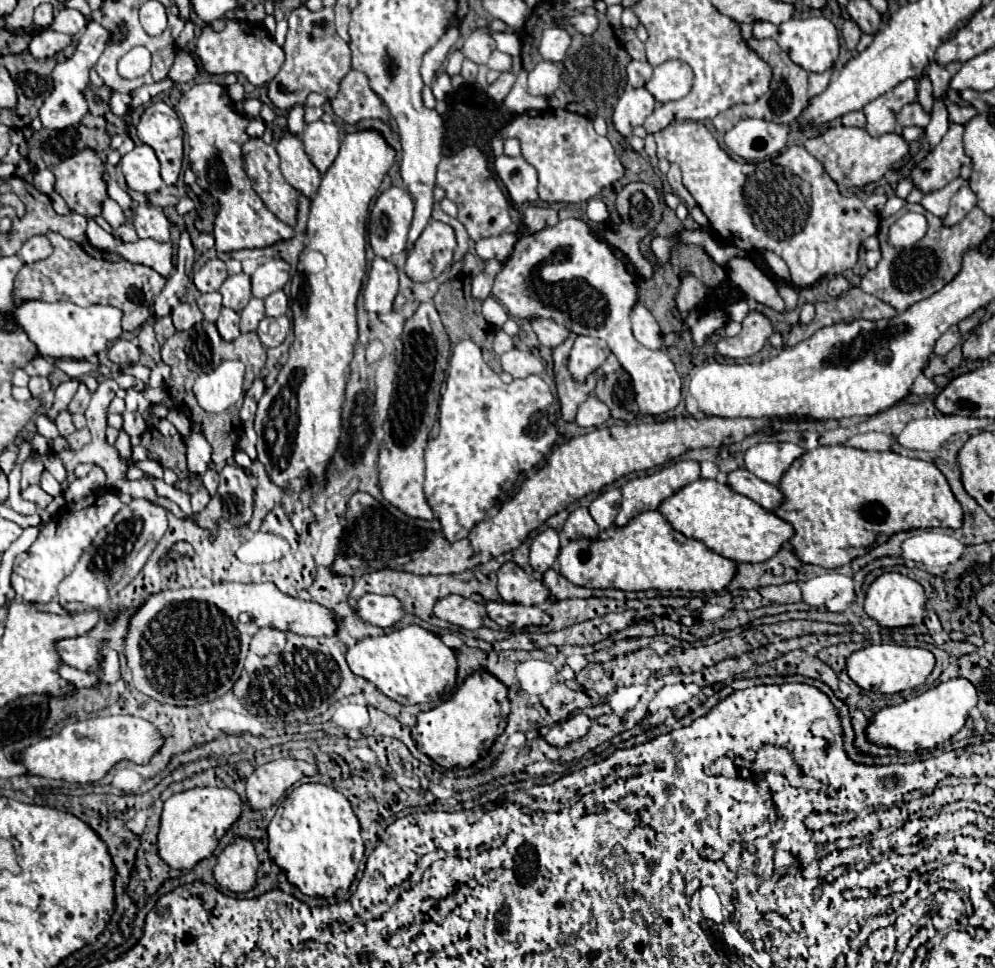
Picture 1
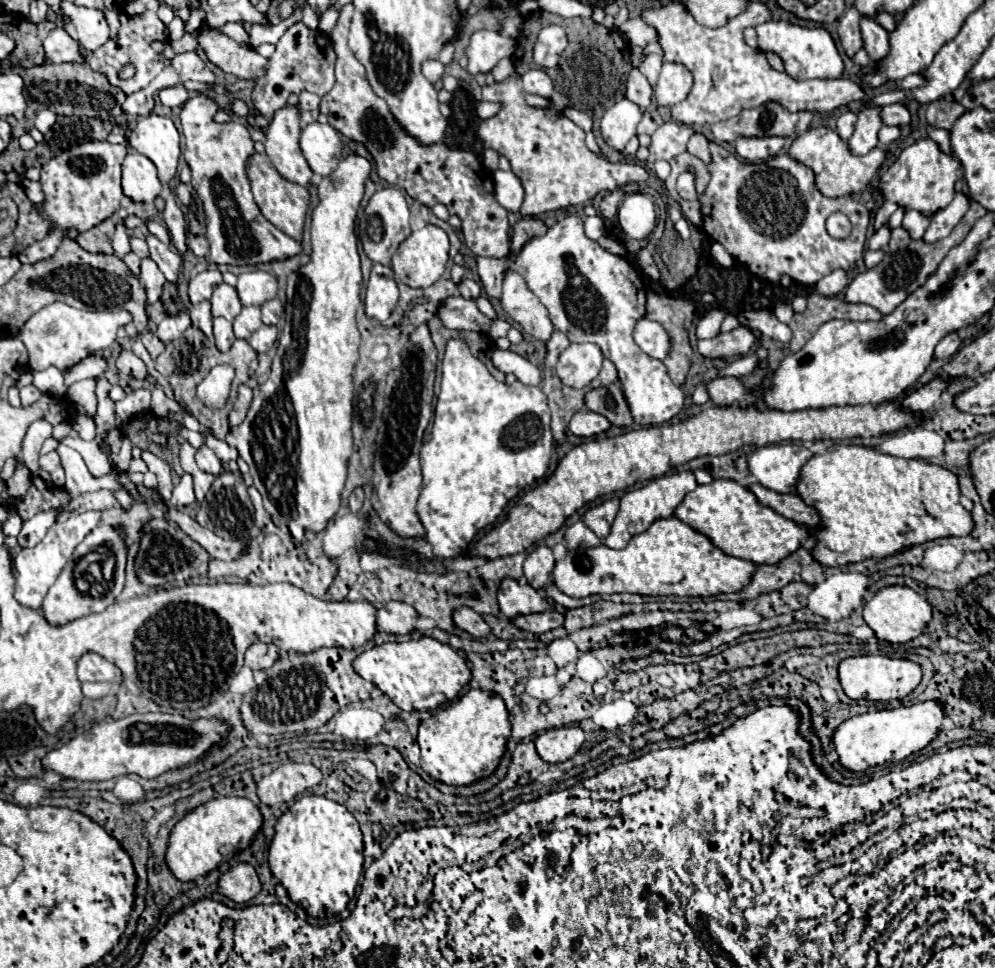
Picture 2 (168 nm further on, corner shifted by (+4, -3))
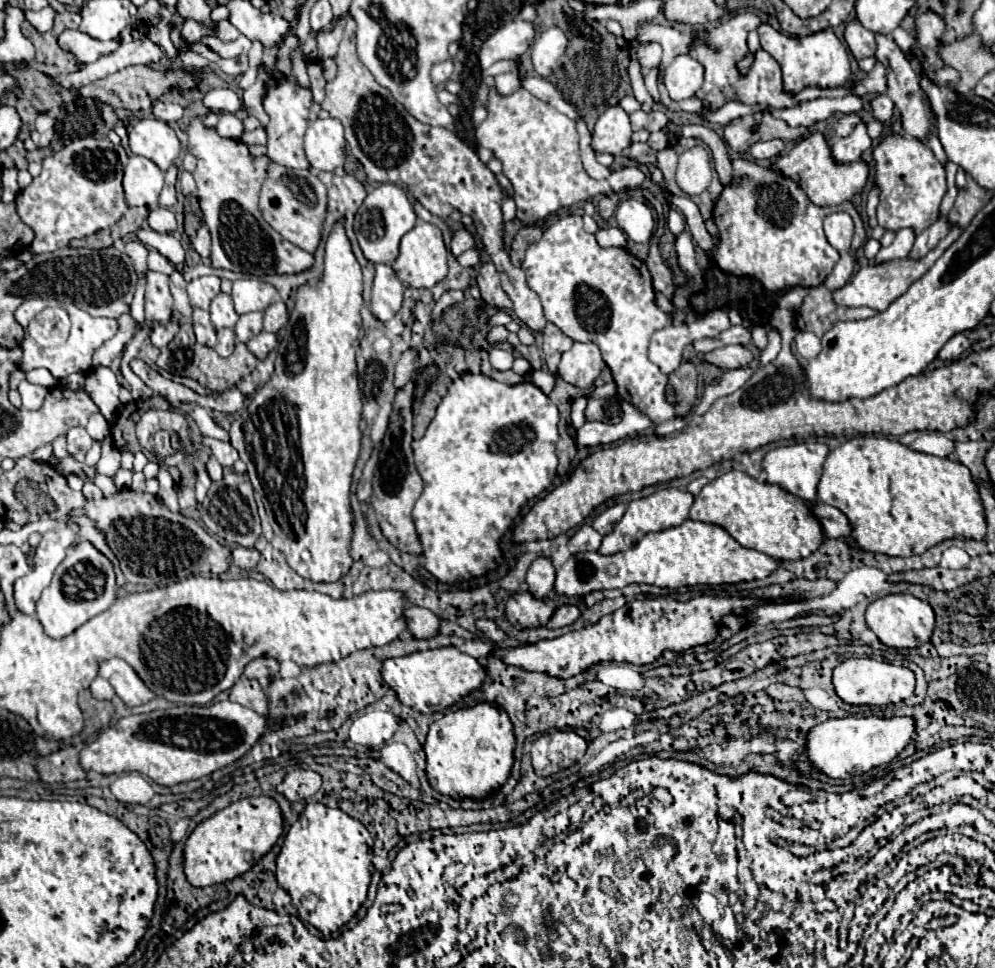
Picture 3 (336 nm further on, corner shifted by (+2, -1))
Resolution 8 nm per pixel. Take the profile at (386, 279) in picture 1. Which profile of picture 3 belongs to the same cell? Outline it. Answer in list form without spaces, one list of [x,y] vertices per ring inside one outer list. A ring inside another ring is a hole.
[[[378,264],[372,286],[372,314],[378,320],[388,322],[402,306],[404,288],[406,286],[400,282],[400,278],[390,266]]]

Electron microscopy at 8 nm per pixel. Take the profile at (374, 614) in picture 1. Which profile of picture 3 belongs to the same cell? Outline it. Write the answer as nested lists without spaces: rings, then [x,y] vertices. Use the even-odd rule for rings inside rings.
[[[408,606],[404,610],[404,618],[408,624],[408,630],[412,632],[414,638],[434,638],[434,634],[438,634],[440,630],[440,618],[436,614],[432,614],[426,608],[420,606]]]

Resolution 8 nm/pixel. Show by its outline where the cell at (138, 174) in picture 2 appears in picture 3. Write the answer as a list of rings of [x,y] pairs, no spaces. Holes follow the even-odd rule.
[[[130,156],[124,168],[124,194],[130,206],[158,206],[164,172],[144,156]]]

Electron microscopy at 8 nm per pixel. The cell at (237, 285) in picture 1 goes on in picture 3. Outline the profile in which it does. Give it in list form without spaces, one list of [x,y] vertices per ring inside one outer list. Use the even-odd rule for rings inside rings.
[[[218,294],[212,304],[210,304],[210,316],[212,316],[212,326],[216,330],[220,328],[234,328],[238,322],[238,314],[234,310],[232,298],[228,294]]]

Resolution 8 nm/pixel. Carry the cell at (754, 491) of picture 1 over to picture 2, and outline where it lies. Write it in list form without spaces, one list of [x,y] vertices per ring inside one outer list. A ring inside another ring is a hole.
[[[750,484],[748,488],[758,498],[758,502],[762,506],[772,508],[774,512],[782,514],[784,518],[794,520],[796,524],[802,524],[802,526],[808,526],[808,528],[816,528],[820,524],[818,512],[814,508],[806,506],[798,494],[772,492],[772,490],[764,488],[762,484]]]

